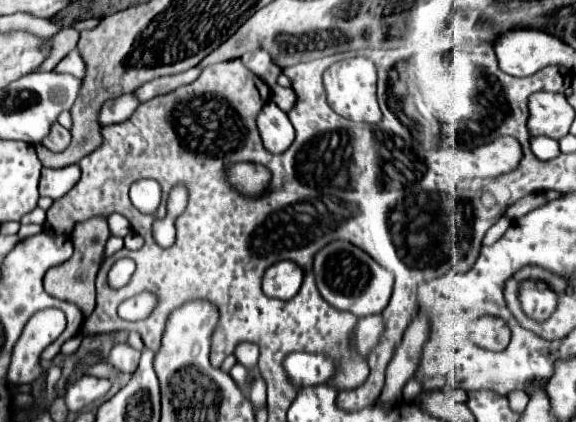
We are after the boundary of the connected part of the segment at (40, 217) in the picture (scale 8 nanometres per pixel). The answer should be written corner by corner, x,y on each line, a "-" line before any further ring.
36,207
36,209
30,211
28,215
24,215
20,223
38,223
38,225
44,225
44,223
46,223
46,211
40,209
40,207

